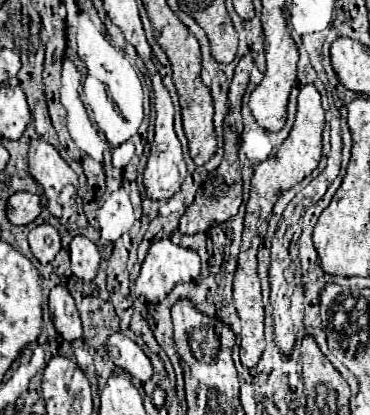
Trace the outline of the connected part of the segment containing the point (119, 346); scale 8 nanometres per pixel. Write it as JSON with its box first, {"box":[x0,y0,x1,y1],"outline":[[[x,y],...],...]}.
{"box":[108,332,152,382],"outline":[[[116,332],[108,338],[108,356],[110,360],[130,372],[134,378],[146,382],[152,376],[152,364],[142,348],[122,332]]]}

